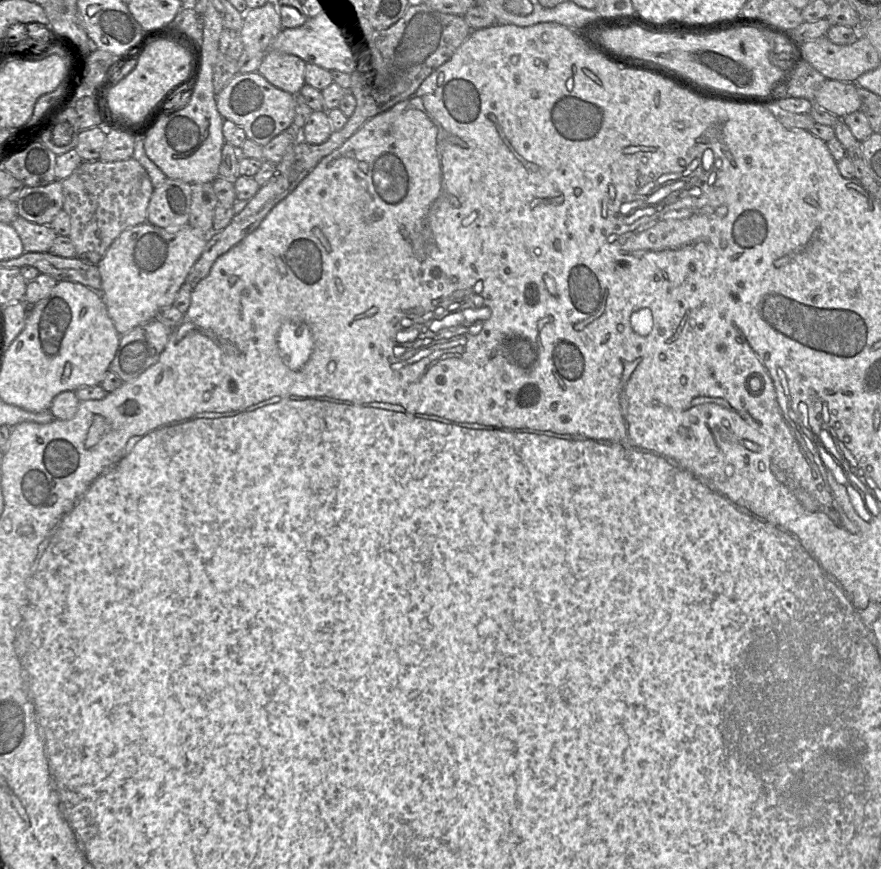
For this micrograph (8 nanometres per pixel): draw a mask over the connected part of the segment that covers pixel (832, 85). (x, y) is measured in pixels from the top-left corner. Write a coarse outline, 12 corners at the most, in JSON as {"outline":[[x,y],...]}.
{"outline":[[824,80],[814,103],[840,119],[863,108],[855,83]]}

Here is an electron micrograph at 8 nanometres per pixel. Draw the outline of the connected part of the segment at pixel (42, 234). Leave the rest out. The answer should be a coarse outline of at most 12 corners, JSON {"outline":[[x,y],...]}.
{"outline":[[20,216],[11,225],[24,252],[49,252],[57,236],[49,225]]}

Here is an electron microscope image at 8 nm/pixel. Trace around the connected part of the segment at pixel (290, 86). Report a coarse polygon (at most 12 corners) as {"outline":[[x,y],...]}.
{"outline":[[269,50],[258,72],[295,95],[305,84],[298,56]]}

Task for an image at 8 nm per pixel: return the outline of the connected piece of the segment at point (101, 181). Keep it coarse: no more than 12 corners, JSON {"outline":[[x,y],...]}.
{"outline":[[134,158],[82,161],[61,181],[76,257],[97,265],[147,222]]}

